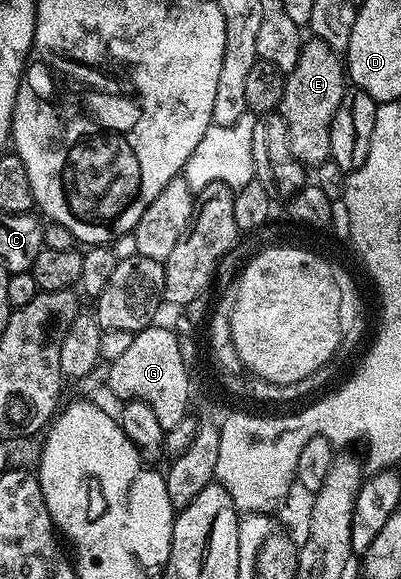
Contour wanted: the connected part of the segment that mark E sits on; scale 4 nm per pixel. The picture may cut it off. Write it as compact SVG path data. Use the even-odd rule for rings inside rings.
M306 38L301 45L299 61L295 61L295 69L287 72L283 101L279 113L287 125L287 141L291 145L291 153L306 169L316 169L321 163L330 160L331 153L331 121L335 121L335 109L339 109L339 101L343 101L343 93L347 89L347 71L338 52L332 51L322 39Z

